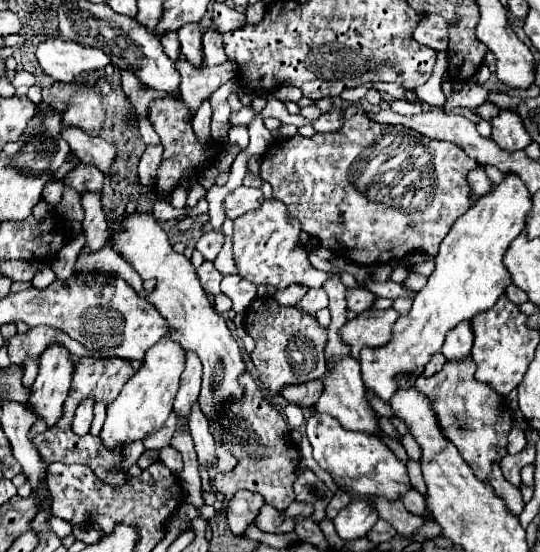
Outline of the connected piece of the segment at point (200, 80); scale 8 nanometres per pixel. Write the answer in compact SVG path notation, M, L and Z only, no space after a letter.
M184 58L176 60L178 72L182 76L182 84L180 84L180 92L182 92L182 100L188 108L188 120L192 122L194 114L198 112L200 104L212 96L212 92L216 92L222 84L226 84L230 78L236 76L236 66L234 62L226 60L220 66L214 68L202 68L202 70L194 70L194 66L190 66L190 62L186 62Z

